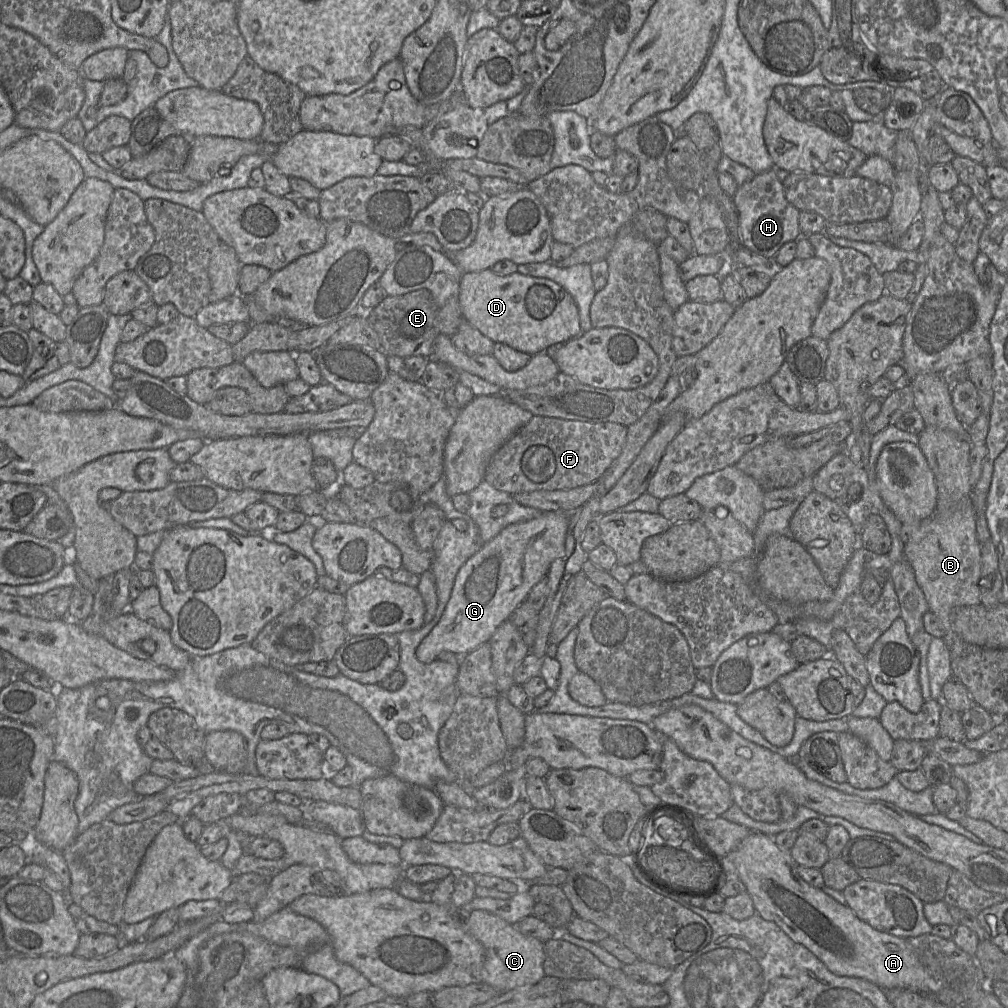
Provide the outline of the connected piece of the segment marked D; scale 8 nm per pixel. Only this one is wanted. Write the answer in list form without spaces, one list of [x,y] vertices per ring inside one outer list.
[[[491,269],[463,273],[459,304],[463,319],[484,336],[531,356],[546,353],[549,346],[566,342],[581,331],[574,299],[563,287],[546,278],[518,272],[498,275]]]

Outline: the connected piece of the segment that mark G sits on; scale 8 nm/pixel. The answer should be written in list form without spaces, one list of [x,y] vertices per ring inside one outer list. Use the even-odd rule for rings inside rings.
[[[548,511],[531,520],[510,524],[472,555],[457,572],[451,596],[439,622],[417,647],[417,660],[429,664],[443,651],[452,652],[461,658],[489,642],[497,628],[527,599],[532,587],[547,577],[552,562],[564,556],[569,513]]]

